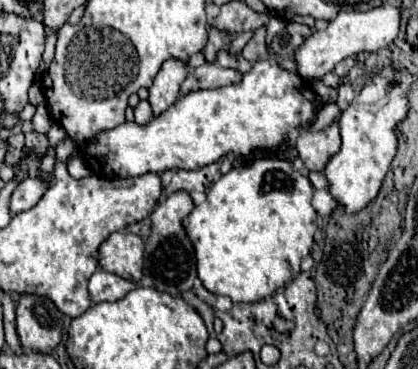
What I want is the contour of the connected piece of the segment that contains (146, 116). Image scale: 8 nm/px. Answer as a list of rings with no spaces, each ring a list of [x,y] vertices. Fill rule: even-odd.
[[[141,100],[139,102],[139,106],[135,108],[135,122],[137,124],[147,124],[147,120],[151,120],[151,106],[149,106],[149,102],[145,102],[145,100]]]

